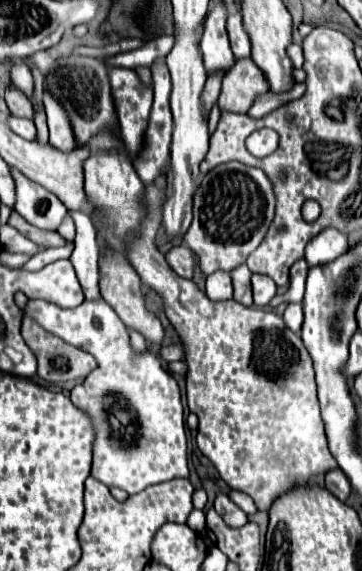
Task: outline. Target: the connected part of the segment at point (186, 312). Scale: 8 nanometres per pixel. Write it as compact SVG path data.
M165 175L157 177L147 189L147 209L151 209L151 217L147 217L147 221L143 221L143 237L139 237L139 241L135 241L135 245L131 245L131 249L127 249L127 259L129 263L135 267L135 271L139 273L143 285L151 287L153 291L157 291L163 301L165 301L165 313L173 325L173 329L177 331L181 343L185 345L185 363L187 363L187 401L189 401L189 409L191 413L195 413L199 417L199 433L197 433L197 447L199 451L215 465L215 469L219 471L219 477L237 491L247 493L249 497L253 497L255 505L259 511L267 511L271 507L271 503L275 501L277 495L285 493L287 489L293 489L299 481L309 481L313 477L317 477L319 473L327 473L331 469L337 467L335 457L331 457L331 451L327 447L327 437L325 437L325 429L323 429L323 419L319 413L319 399L317 399L317 385L315 385L315 373L313 373L313 361L301 341L299 335L295 335L291 329L285 327L283 319L279 315L275 315L273 311L265 311L259 307L245 307L241 303L235 301L211 301L205 293L201 293L197 289L195 283L191 283L189 279L179 277L165 261L163 253L159 253L155 249L155 233L161 225L161 209L163 209L163 201L165 201L165 189L167 189L167 179Z

